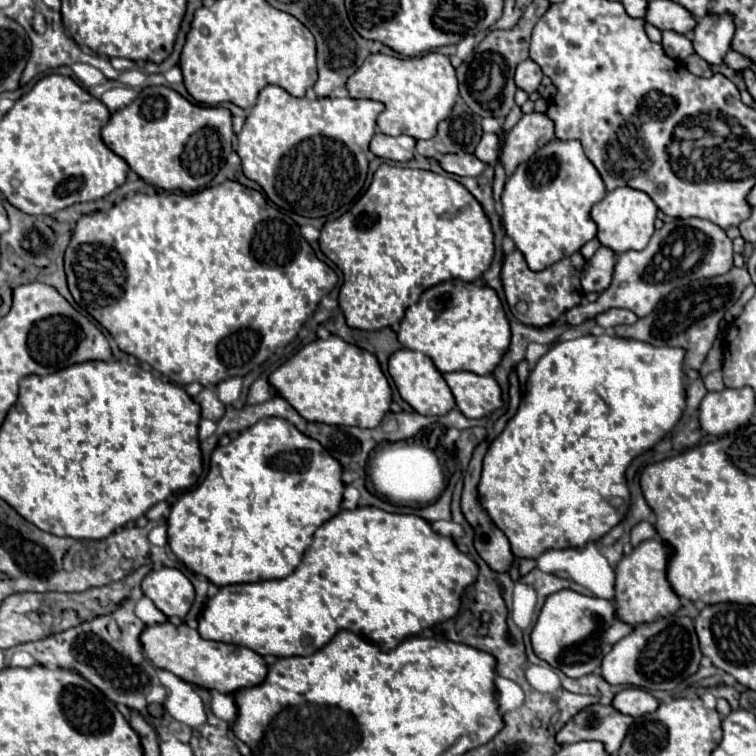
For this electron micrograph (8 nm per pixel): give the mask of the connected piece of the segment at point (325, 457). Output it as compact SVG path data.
M263 418L227 446L217 446L211 454L211 468L205 480L181 494L171 506L169 546L187 568L207 576L217 586L285 578L299 566L313 542L315 530L341 510L345 490L341 472L341 464L317 440L299 432L291 422Z

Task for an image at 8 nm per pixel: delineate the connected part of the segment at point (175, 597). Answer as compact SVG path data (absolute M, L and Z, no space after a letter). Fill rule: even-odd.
M155 568L151 570L143 584L143 594L153 600L153 604L167 616L185 618L193 600L195 588L191 580L177 568Z

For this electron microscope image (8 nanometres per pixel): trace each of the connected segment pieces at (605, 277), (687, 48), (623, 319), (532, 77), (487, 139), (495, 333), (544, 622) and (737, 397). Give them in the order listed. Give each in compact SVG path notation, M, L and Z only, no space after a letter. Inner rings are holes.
M599 248L593 258L587 260L587 264L583 266L581 272L581 286L585 292L605 292L611 284L611 276L613 276L613 268L615 268L615 252L611 252L611 248Z
M671 30L663 32L661 46L667 52L667 56L671 56L673 60L679 60L679 62L683 62L687 56L691 56L695 52L691 40L685 34L677 34L677 32L671 32Z
M611 308L611 310L595 316L595 322L605 330L609 330L617 324L635 324L635 320L637 320L637 316L633 312L627 312L627 310L621 310L621 308Z
M531 58L523 60L523 62L517 66L515 84L517 84L521 90L525 90L527 94L539 90L541 78L543 78L543 72L541 72L541 68L539 68Z
M483 134L481 142L475 150L475 156L485 164L495 164L497 156L499 156L499 138L497 138L497 134Z
M463 280L441 282L425 290L419 300L407 308L397 336L403 348L423 352L443 374L469 370L487 376L501 362L511 342L509 322L495 290Z
M559 590L545 600L531 632L531 644L535 654L549 666L559 668L571 678L581 678L585 674L597 672L601 668L603 656L607 656L607 652L631 632L633 626L617 618L611 600L585 596L573 590Z
M725 388L721 392L707 392L699 406L701 428L707 434L727 434L735 428L747 424L755 414L753 390L743 388Z

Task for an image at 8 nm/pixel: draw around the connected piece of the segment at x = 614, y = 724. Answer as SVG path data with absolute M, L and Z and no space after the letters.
M593 704L589 710L575 714L559 732L559 744L573 744L581 740L599 740L605 744L607 752L615 754L627 734L627 728L633 724L631 716L621 714L613 706Z

